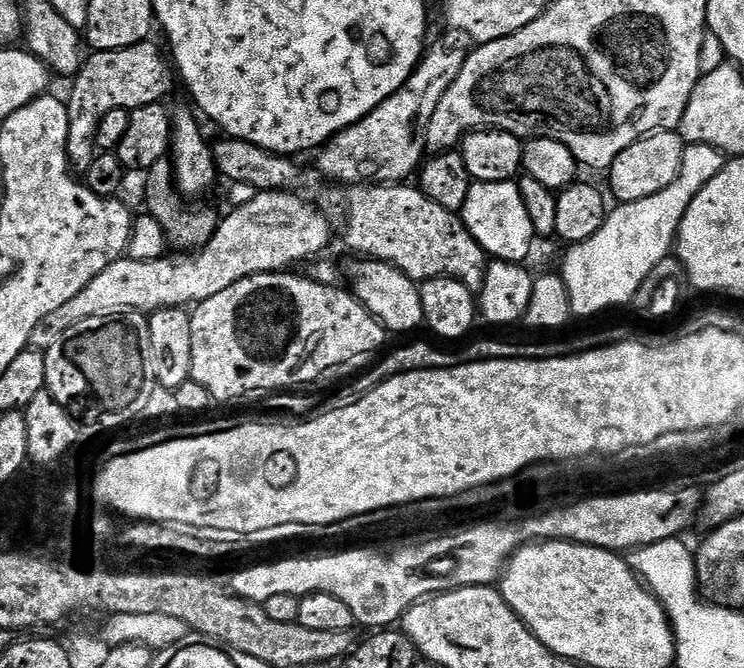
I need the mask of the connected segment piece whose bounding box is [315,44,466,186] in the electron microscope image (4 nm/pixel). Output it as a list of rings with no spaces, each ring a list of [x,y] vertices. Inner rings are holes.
[[[436,44],[420,57],[412,77],[386,102],[382,102],[364,120],[336,133],[319,149],[315,167],[319,175],[337,184],[399,184],[407,176],[415,177],[425,159],[428,143],[426,130],[442,94],[454,86],[454,78],[462,70],[466,59],[465,49],[452,44]]]

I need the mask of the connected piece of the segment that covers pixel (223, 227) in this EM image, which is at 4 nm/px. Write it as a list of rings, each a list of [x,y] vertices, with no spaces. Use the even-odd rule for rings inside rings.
[[[257,192],[250,202],[236,204],[233,209],[221,219],[214,238],[195,254],[176,254],[173,260],[122,258],[102,270],[86,290],[34,326],[31,347],[46,350],[70,326],[78,326],[86,318],[118,316],[122,312],[151,314],[163,308],[187,309],[201,304],[206,298],[214,298],[214,294],[222,294],[226,286],[242,282],[242,278],[291,269],[291,264],[318,255],[334,236],[319,208],[294,192]]]

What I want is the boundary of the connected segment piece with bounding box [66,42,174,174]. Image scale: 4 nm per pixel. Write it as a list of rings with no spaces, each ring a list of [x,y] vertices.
[[[145,42],[142,44],[135,44],[134,46],[130,46],[129,48],[123,48],[122,50],[110,50],[109,52],[97,52],[93,51],[91,53],[92,57],[85,59],[83,63],[80,65],[79,72],[76,73],[74,79],[71,81],[72,84],[72,93],[69,96],[66,96],[66,103],[68,105],[68,163],[73,171],[76,174],[83,174],[90,170],[90,162],[92,159],[98,155],[97,149],[93,147],[91,143],[84,144],[84,136],[88,136],[88,138],[95,137],[96,128],[100,125],[100,120],[102,118],[106,118],[106,114],[110,114],[110,110],[122,110],[123,108],[127,108],[129,110],[133,108],[141,108],[142,106],[150,106],[151,104],[159,104],[165,98],[164,95],[167,94],[168,91],[172,88],[172,76],[174,80],[174,72],[170,67],[169,61],[166,59],[164,61],[164,56],[160,53],[160,48],[156,44],[152,44],[153,42]]]

